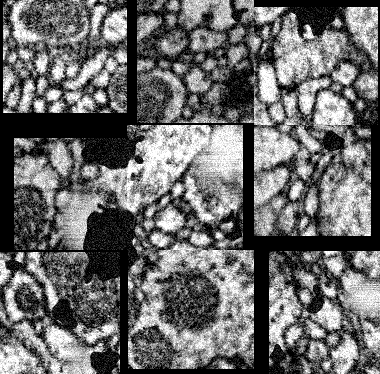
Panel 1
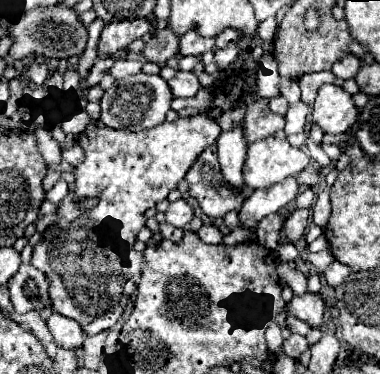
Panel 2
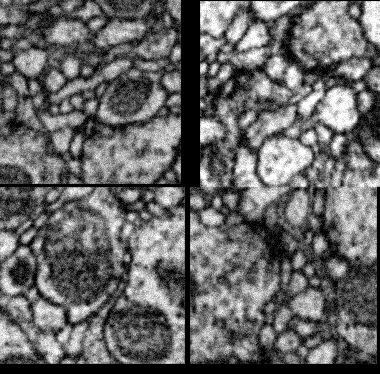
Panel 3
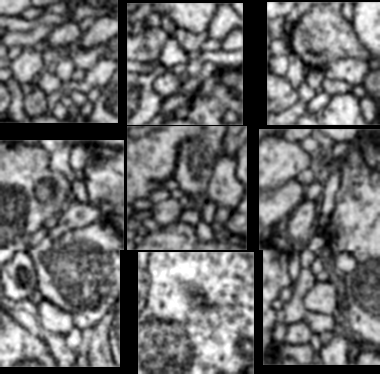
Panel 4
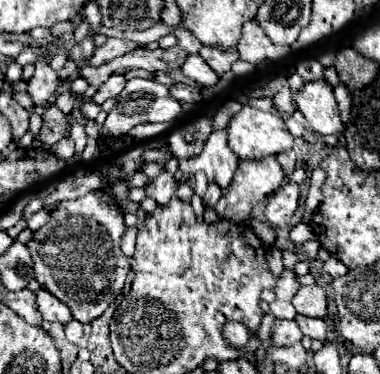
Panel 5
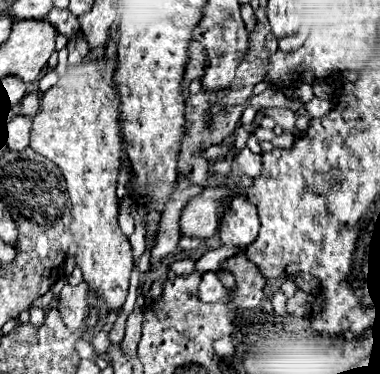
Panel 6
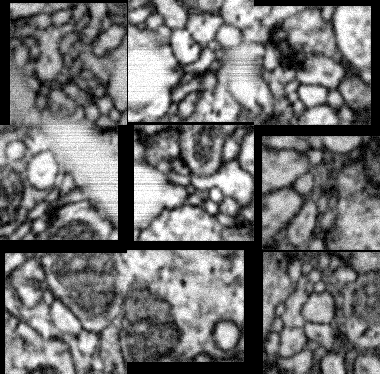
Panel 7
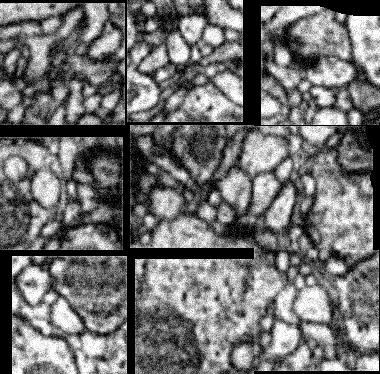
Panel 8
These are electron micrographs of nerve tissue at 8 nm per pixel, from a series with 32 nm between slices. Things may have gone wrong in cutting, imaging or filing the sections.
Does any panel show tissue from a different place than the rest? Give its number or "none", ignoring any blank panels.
6

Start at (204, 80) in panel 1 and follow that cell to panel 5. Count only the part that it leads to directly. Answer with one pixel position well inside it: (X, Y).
(185, 93)

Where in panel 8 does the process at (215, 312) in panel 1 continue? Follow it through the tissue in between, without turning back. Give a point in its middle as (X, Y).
(201, 298)

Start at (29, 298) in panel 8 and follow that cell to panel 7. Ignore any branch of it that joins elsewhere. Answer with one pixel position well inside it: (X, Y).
(29, 281)

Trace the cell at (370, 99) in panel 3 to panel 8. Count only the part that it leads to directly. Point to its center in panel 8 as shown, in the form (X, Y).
(355, 117)

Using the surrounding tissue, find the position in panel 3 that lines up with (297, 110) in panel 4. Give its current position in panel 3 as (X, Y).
(292, 108)

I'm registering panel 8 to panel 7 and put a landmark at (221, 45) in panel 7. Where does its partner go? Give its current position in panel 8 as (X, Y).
(205, 45)

